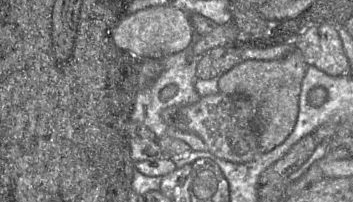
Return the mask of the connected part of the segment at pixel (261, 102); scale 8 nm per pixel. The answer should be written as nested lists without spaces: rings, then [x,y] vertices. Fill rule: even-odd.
[[[298,49],[275,60],[245,60],[222,74],[218,80],[219,93],[229,96],[243,96],[252,100],[257,107],[257,137],[260,154],[269,152],[282,144],[293,131],[299,112],[301,83],[308,64]]]

